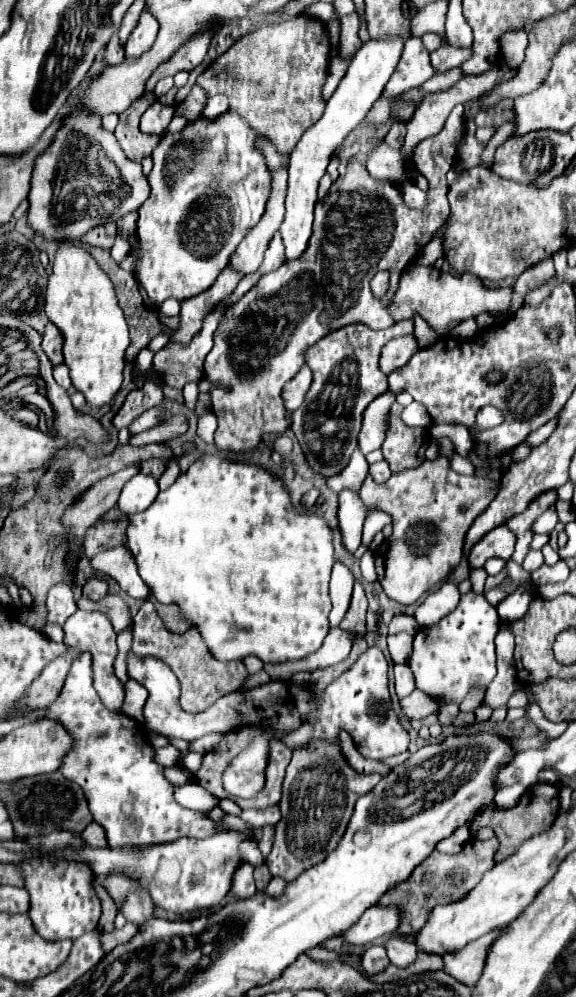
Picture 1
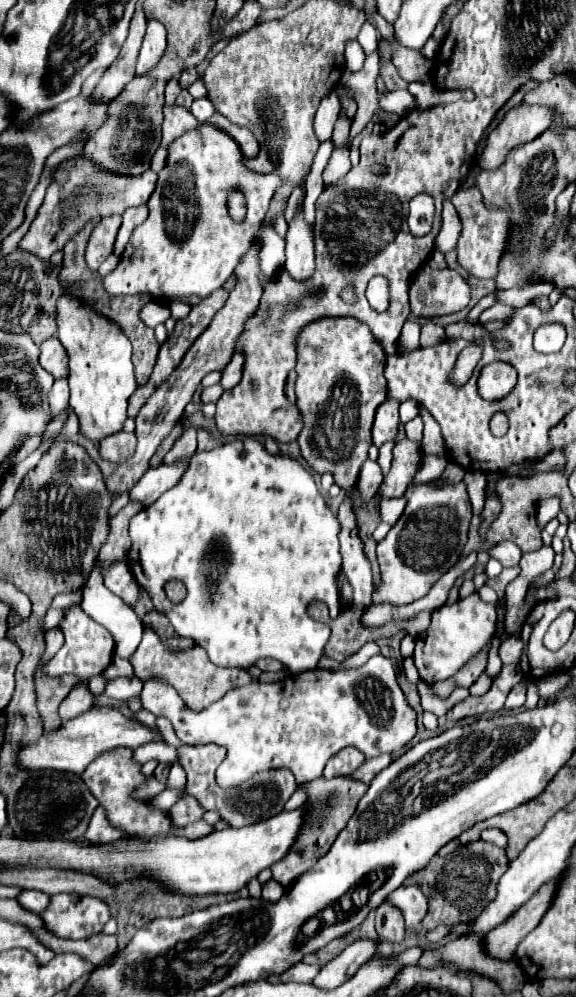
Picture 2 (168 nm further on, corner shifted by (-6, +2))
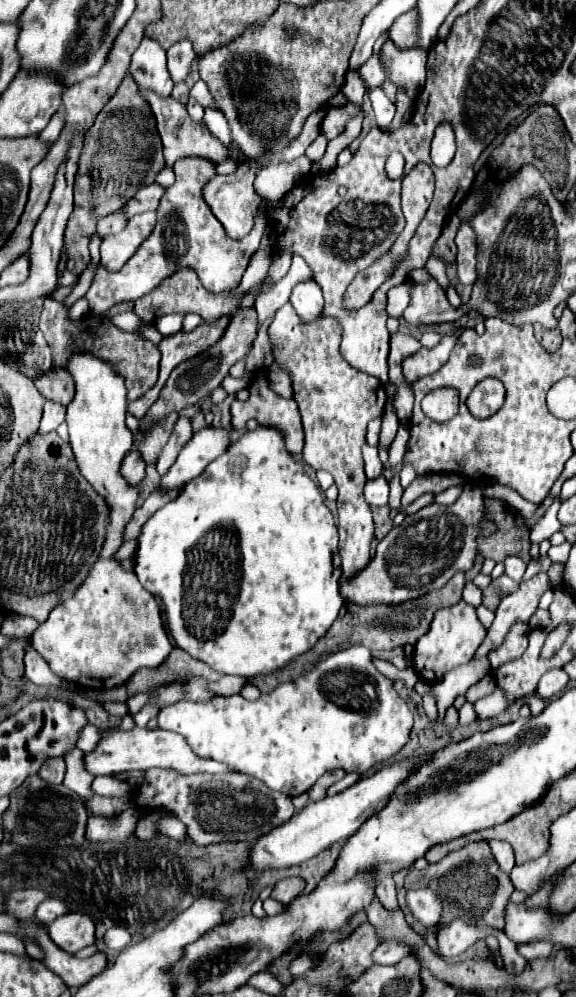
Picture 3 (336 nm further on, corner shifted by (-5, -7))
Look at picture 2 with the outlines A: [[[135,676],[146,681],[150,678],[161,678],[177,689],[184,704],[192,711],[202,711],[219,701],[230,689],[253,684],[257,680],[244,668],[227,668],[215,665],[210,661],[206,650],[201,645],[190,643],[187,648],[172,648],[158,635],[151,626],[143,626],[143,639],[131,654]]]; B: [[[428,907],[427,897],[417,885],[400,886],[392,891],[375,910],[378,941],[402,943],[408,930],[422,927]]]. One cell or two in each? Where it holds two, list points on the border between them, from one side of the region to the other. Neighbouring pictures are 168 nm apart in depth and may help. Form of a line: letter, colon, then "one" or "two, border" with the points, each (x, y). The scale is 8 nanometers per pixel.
A: one
B: two, border (387, 899), (401, 914), (407, 930)

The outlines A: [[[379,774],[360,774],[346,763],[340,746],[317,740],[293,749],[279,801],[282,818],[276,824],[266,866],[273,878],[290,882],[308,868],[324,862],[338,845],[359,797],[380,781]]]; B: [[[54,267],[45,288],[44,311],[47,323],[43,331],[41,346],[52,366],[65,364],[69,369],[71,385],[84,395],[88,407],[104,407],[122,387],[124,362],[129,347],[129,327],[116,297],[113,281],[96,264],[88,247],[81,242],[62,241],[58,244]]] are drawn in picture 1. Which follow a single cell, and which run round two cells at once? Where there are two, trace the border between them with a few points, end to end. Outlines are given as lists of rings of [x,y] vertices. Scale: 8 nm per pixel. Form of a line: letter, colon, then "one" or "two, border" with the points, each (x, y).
A: one
B: two, border (49, 323), (51, 322), (61, 335), (63, 363)

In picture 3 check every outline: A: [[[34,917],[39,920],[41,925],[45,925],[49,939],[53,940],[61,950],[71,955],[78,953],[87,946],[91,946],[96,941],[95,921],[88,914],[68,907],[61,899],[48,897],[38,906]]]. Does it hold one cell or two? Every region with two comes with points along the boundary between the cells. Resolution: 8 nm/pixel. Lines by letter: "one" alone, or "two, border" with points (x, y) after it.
A: two, border (72, 909), (56, 917), (45, 926)

